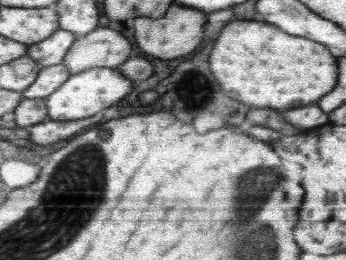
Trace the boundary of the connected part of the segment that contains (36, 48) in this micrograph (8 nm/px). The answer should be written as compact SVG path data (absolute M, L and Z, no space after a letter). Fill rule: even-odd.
M57 29L45 40L28 45L26 55L38 62L41 69L48 68L62 62L77 37L67 30Z

